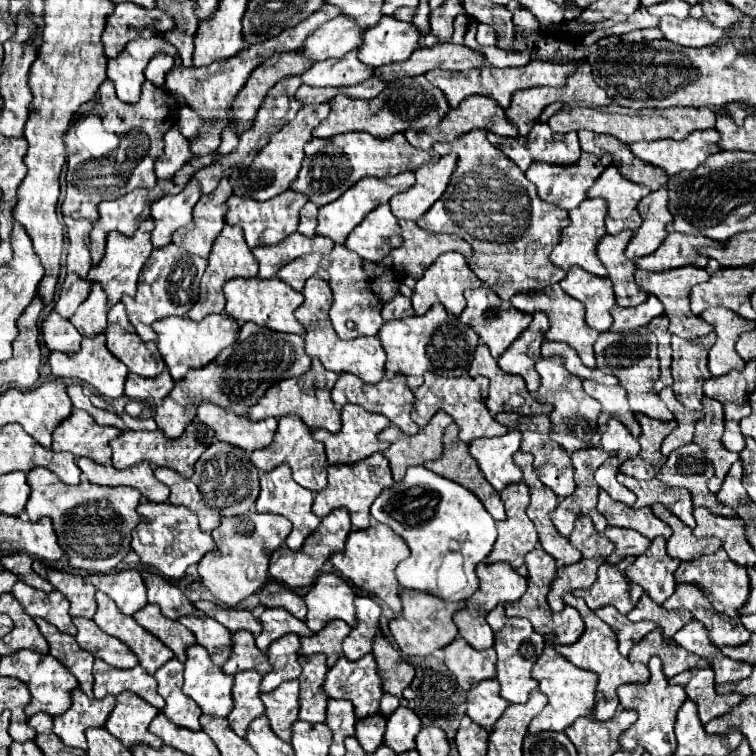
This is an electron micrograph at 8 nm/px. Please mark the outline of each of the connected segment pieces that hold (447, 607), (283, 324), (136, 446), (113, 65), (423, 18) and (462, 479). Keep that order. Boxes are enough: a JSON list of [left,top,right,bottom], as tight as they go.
[[389,589,463,657],[223,277,303,335],[109,421,213,477],[107,37,177,103],[413,5,429,33],[425,433,505,519]]

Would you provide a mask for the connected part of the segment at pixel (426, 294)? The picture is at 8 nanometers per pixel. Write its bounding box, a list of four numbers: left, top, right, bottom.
[411,251,481,315]

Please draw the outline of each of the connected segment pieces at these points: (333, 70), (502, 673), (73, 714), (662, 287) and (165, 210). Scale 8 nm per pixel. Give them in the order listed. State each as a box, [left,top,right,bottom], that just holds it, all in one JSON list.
[[301,51,373,87],[487,605,545,703],[53,687,115,749],[635,267,713,339],[151,177,201,247]]

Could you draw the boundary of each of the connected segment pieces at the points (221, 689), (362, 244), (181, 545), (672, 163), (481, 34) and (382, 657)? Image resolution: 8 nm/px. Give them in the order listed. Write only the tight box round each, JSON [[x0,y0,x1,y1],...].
[[183,645,233,717],[345,203,401,261],[131,503,215,579],[629,131,717,175],[477,23,495,45],[373,635,415,697]]

